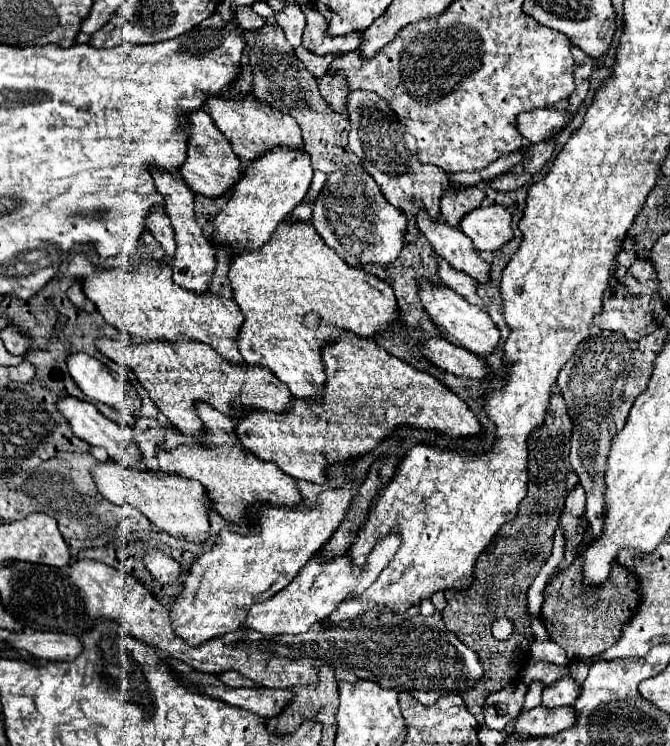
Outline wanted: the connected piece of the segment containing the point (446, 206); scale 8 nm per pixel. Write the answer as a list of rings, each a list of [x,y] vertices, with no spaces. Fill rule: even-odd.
[[[447,187],[441,195],[441,217],[453,225],[459,227],[459,221],[465,213],[481,205],[485,199],[485,193],[481,187]]]

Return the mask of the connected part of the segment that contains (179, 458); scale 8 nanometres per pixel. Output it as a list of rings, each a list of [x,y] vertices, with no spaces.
[[[197,401],[195,411],[205,425],[205,433],[185,435],[177,427],[165,427],[163,443],[157,447],[157,461],[161,471],[181,473],[187,479],[197,479],[207,489],[207,497],[213,503],[213,509],[223,519],[235,523],[243,523],[247,507],[253,503],[263,501],[271,505],[297,505],[301,501],[301,495],[289,475],[285,475],[277,465],[263,461],[241,447],[235,435],[235,425],[229,417],[205,401]]]

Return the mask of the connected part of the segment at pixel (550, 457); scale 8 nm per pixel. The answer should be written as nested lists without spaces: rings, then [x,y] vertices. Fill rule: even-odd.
[[[553,393],[543,425],[529,437],[529,485],[527,495],[521,501],[517,519],[505,523],[499,529],[499,537],[489,545],[489,549],[485,549],[485,553],[481,553],[475,565],[471,587],[445,591],[447,607],[441,613],[445,627],[479,655],[479,663],[483,667],[483,677],[463,697],[467,711],[477,719],[481,727],[485,725],[485,699],[491,693],[513,685],[519,679],[521,665],[529,657],[529,647],[535,641],[529,623],[531,617],[527,607],[527,589],[531,587],[535,575],[551,555],[555,525],[565,507],[565,493],[569,493],[569,489],[573,489],[573,485],[579,483],[577,473],[571,469],[569,463],[571,429],[573,423],[567,415],[567,405],[561,393]],[[529,545],[541,545],[541,549],[545,549],[545,557],[525,557],[525,549],[529,549]],[[499,617],[507,617],[515,623],[515,631],[507,641],[497,641],[491,635],[491,623]]]

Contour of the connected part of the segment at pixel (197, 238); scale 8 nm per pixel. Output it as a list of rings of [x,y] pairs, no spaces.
[[[151,167],[149,169],[155,181],[157,191],[163,195],[165,201],[165,213],[171,219],[171,225],[175,229],[175,261],[173,261],[173,281],[177,281],[177,285],[191,289],[191,291],[207,291],[209,281],[213,277],[215,271],[215,251],[211,247],[211,243],[203,237],[201,227],[195,221],[195,213],[193,213],[193,191],[185,185],[185,181],[169,171],[161,171]]]

